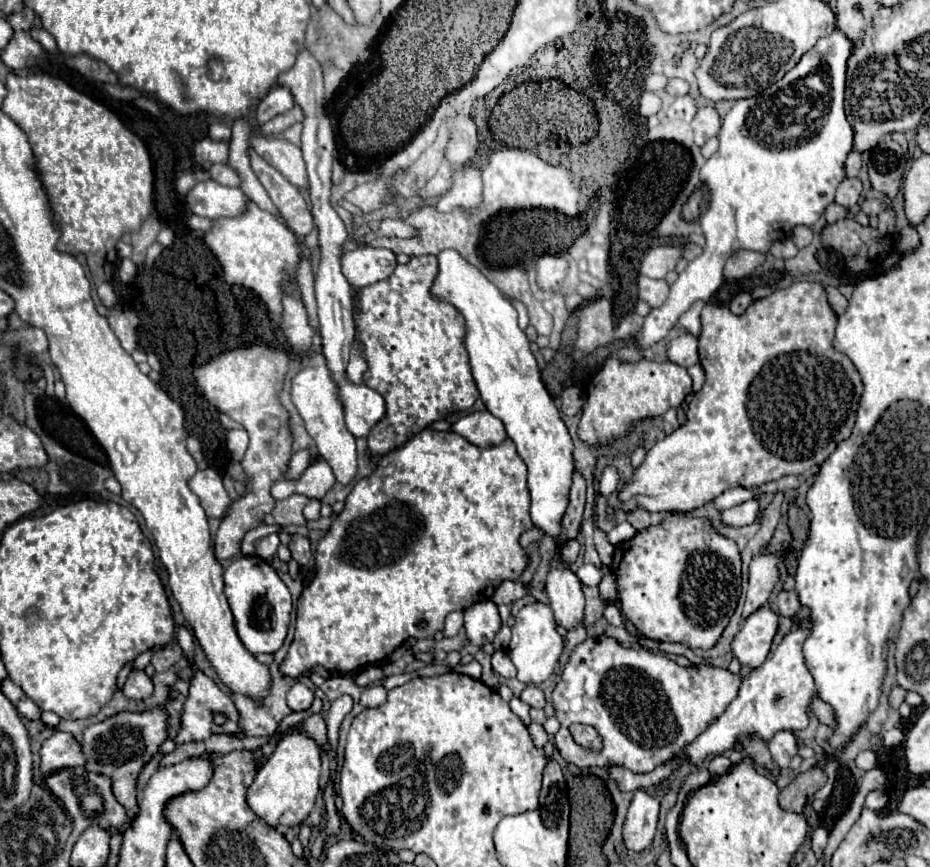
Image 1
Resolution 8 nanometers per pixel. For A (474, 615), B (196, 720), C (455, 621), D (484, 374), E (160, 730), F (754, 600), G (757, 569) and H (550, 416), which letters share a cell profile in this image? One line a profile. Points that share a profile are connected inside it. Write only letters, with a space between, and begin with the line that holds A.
A
B
C
D H
E
F G

